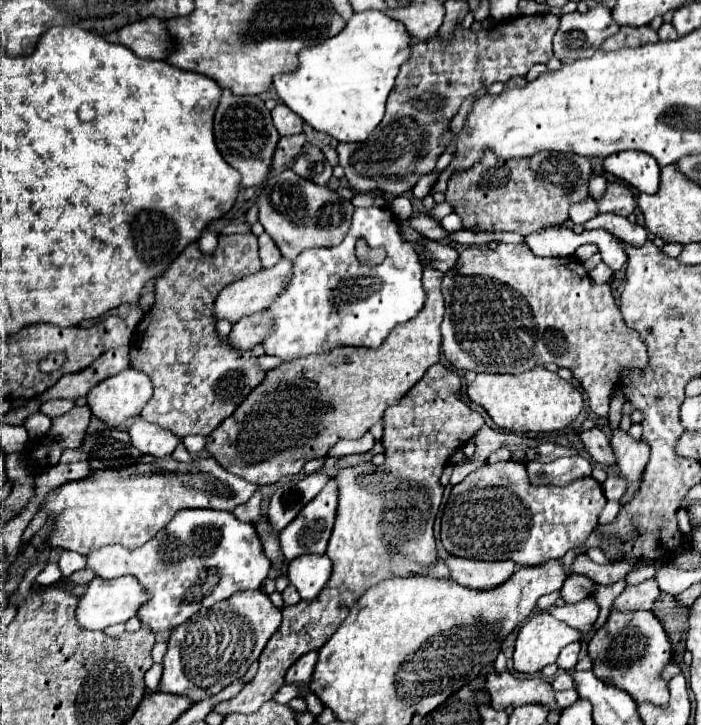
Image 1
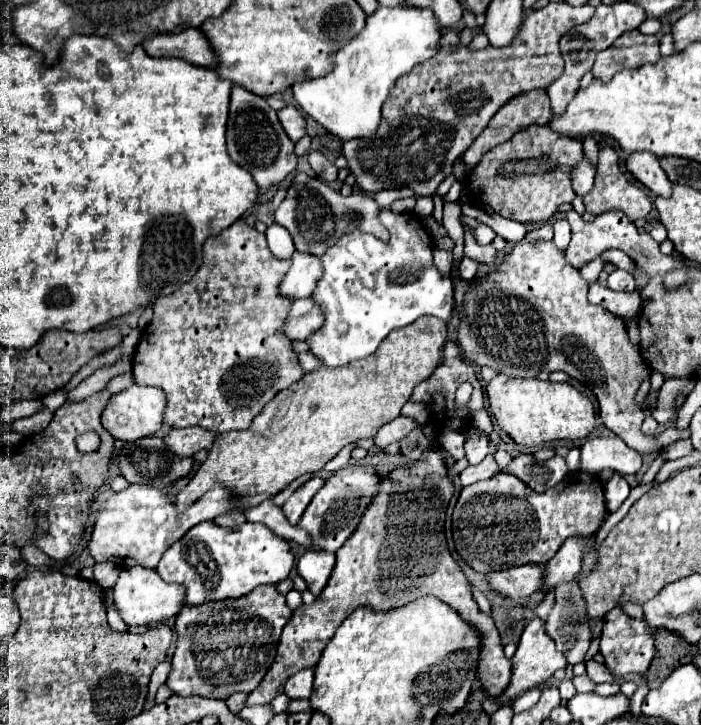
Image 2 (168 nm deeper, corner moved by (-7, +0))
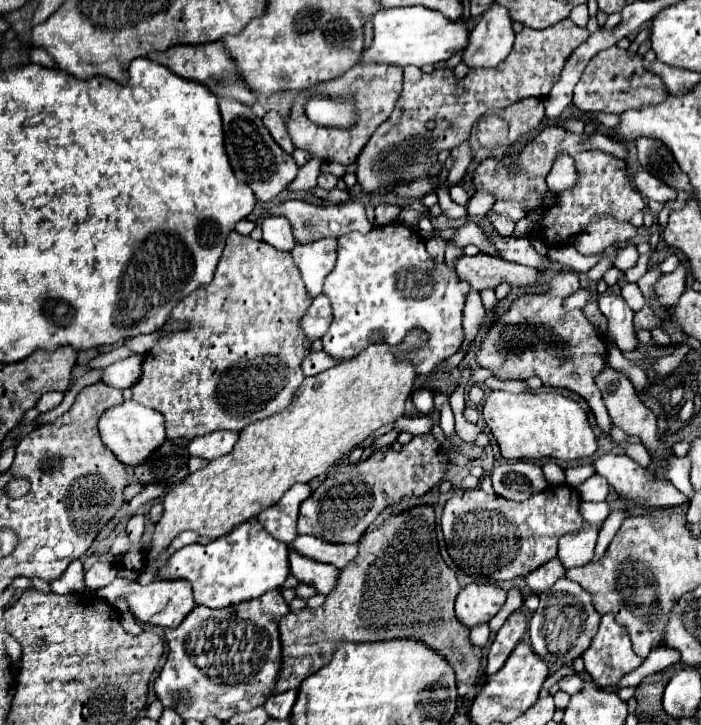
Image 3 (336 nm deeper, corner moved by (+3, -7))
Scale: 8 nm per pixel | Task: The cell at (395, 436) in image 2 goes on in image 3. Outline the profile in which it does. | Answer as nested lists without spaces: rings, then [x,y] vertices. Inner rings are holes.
[[[420,415],[420,417],[414,417],[414,419],[406,419],[406,417],[400,417],[396,421],[396,431],[408,431],[412,435],[420,435],[420,433],[430,433],[430,429],[436,425],[436,419],[432,415]]]

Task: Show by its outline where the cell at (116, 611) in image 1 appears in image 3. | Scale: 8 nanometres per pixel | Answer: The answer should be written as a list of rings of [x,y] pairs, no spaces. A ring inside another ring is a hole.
[[[116,577],[114,583],[100,589],[96,595],[102,597],[104,601],[112,603],[112,605],[116,603],[118,597],[126,597],[130,613],[140,623],[152,623],[152,625],[160,625],[160,627],[172,627],[172,629],[176,629],[184,621],[184,617],[196,607],[196,601],[194,601],[194,595],[192,595],[192,585],[184,579],[178,579],[178,581],[166,579],[166,581],[154,581],[154,583],[148,583],[148,585],[140,585],[140,583],[128,583],[124,579]]]

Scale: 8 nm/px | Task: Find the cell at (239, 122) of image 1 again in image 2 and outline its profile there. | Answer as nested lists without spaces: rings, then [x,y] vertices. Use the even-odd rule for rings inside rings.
[[[240,86],[232,88],[226,142],[228,142],[230,158],[254,176],[260,190],[266,190],[266,188],[282,182],[296,168],[296,162],[298,162],[298,158],[294,154],[294,142],[286,136],[286,132],[276,116],[276,110],[272,110],[268,106],[264,96],[252,94]]]

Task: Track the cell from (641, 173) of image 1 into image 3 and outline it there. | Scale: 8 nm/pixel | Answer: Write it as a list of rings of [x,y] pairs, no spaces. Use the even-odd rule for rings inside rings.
[[[640,169],[634,171],[634,185],[648,199],[654,199],[654,201],[660,201],[660,203],[676,199],[676,191],[672,187],[668,187],[664,181],[660,181],[654,175],[640,171]]]

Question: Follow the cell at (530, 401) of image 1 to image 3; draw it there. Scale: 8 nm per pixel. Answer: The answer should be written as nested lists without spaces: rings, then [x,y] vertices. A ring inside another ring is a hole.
[[[492,391],[484,403],[484,421],[498,441],[504,459],[554,457],[576,461],[592,457],[598,449],[586,411],[578,401],[560,393],[506,393]]]

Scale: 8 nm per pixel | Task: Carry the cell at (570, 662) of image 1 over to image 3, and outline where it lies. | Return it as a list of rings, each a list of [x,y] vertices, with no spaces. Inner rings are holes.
[[[562,577],[550,589],[540,595],[540,607],[530,617],[528,635],[532,649],[552,665],[570,665],[576,657],[580,657],[586,647],[590,647],[602,615],[594,609],[592,595],[584,591],[578,583]]]

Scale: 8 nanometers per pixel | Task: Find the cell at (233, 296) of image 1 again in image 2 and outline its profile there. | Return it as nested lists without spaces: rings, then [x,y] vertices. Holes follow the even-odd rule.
[[[294,252],[290,270],[286,272],[284,280],[280,282],[280,296],[298,300],[308,298],[316,286],[316,278],[320,278],[320,258],[312,254],[300,254]]]

